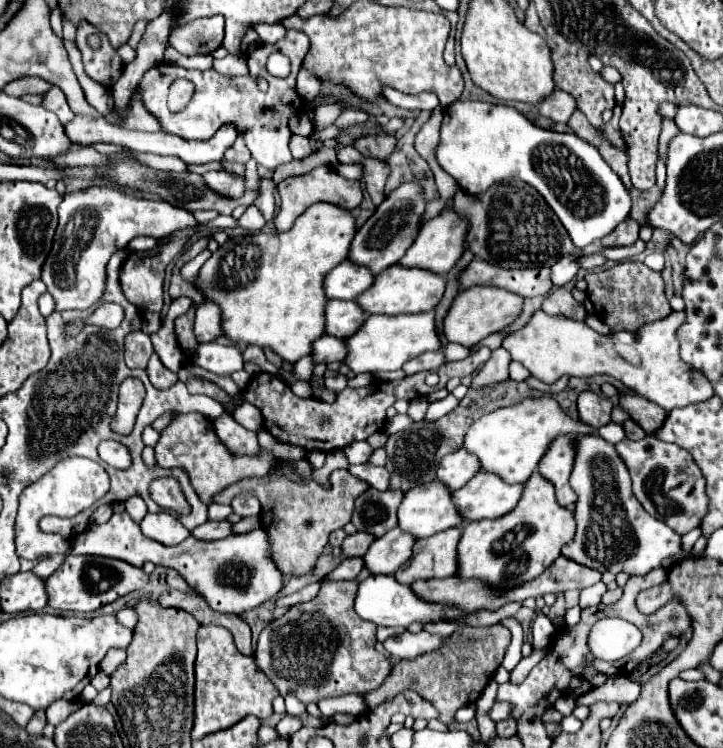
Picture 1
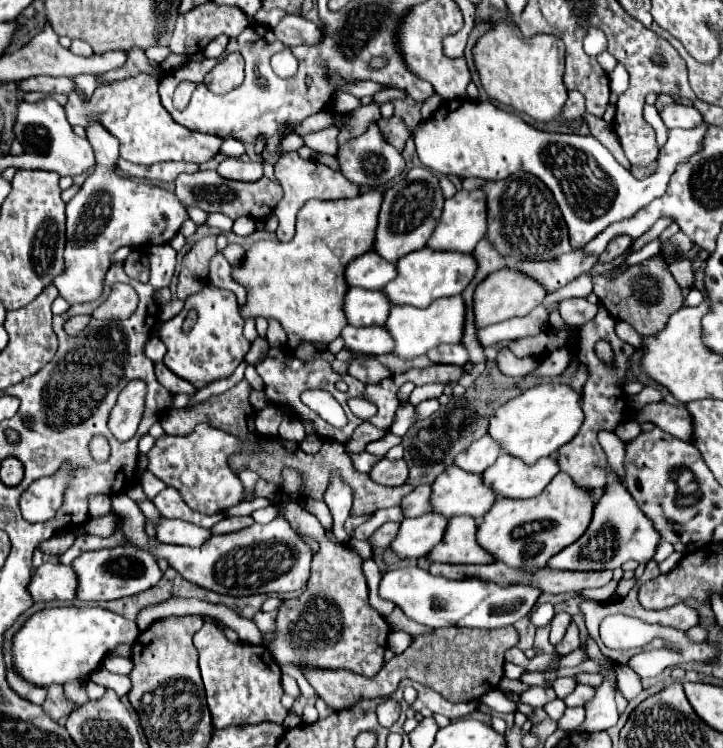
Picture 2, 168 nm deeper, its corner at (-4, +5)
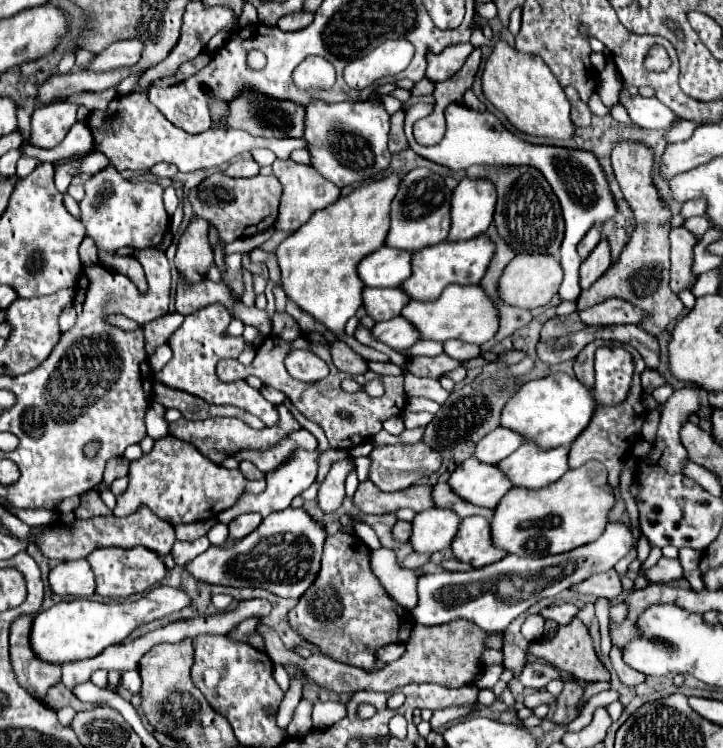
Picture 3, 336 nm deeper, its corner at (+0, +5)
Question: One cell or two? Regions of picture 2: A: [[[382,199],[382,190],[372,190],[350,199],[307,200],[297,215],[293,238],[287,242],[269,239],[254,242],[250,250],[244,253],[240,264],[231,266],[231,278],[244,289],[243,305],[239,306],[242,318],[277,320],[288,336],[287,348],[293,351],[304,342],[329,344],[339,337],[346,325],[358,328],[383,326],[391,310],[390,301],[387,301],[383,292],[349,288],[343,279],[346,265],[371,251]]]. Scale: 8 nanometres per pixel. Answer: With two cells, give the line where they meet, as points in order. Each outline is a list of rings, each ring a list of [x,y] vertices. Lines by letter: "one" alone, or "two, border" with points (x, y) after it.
A: two, border (349, 288), (342, 296), (342, 309), (347, 324)

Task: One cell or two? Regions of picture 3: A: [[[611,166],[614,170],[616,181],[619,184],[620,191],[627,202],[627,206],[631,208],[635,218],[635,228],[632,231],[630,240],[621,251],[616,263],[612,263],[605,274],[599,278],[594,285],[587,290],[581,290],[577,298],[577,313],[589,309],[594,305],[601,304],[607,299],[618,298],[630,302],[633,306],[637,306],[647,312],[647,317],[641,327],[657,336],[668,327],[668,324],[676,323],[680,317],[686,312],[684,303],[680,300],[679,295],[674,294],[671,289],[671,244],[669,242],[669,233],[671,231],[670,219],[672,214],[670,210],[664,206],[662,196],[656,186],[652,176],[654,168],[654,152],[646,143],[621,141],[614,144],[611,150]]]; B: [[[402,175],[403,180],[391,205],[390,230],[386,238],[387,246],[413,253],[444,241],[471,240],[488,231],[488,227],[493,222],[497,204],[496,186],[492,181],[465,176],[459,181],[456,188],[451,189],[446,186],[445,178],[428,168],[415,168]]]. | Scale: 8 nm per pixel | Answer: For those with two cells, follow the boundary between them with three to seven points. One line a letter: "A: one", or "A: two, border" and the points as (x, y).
A: one
B: two, border (453, 189), (450, 198), (450, 224), (446, 236), (447, 240)

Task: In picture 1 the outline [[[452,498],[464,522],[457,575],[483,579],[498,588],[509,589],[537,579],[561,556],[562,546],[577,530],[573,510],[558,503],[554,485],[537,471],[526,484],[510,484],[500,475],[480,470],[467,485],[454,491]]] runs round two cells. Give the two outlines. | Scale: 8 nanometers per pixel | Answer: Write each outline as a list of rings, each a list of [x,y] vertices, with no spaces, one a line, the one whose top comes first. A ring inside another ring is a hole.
[[[480,470],[461,489],[453,492],[464,524],[482,519],[497,519],[512,511],[519,503],[523,483],[507,483],[500,475]]]
[[[534,471],[530,479],[524,484],[524,490],[519,503],[506,515],[497,519],[482,519],[462,525],[462,537],[458,545],[459,570],[457,575],[462,578],[478,578],[491,586],[509,589],[530,582],[542,574],[557,557],[561,556],[562,546],[569,543],[577,530],[573,510],[562,507],[556,499],[555,487]]]

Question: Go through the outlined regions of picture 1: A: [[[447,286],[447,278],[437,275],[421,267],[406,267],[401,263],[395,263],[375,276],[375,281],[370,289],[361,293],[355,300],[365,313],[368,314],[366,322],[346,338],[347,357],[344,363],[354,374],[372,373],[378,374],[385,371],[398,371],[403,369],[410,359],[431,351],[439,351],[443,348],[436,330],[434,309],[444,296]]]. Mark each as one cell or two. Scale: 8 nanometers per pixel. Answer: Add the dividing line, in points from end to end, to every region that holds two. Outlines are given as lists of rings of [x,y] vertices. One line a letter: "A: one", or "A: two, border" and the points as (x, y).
A: two, border (433, 310), (401, 314), (374, 313), (368, 315)

